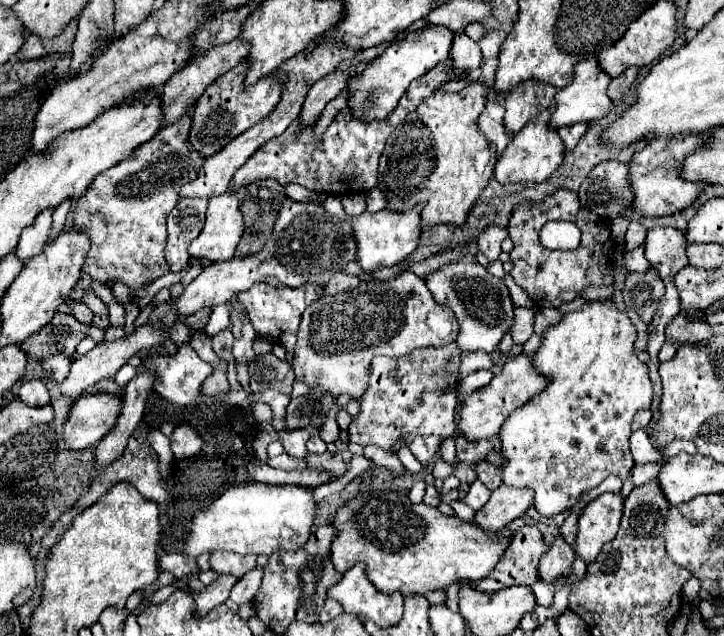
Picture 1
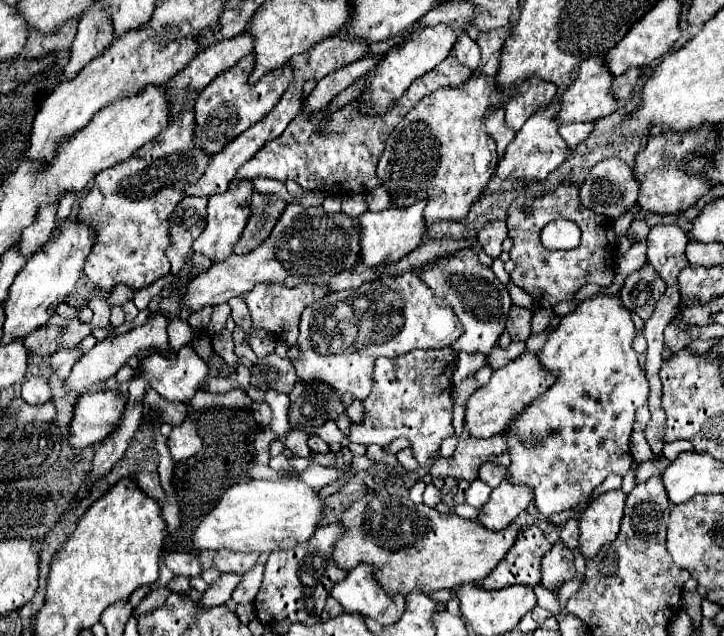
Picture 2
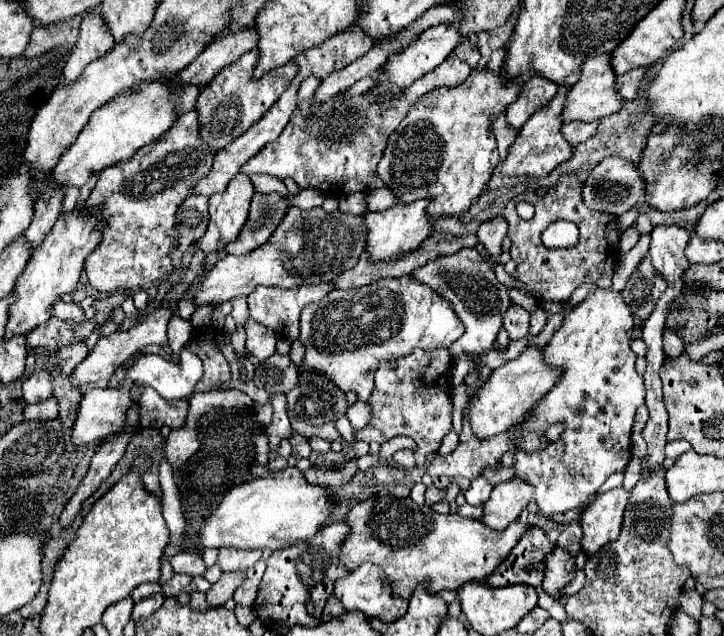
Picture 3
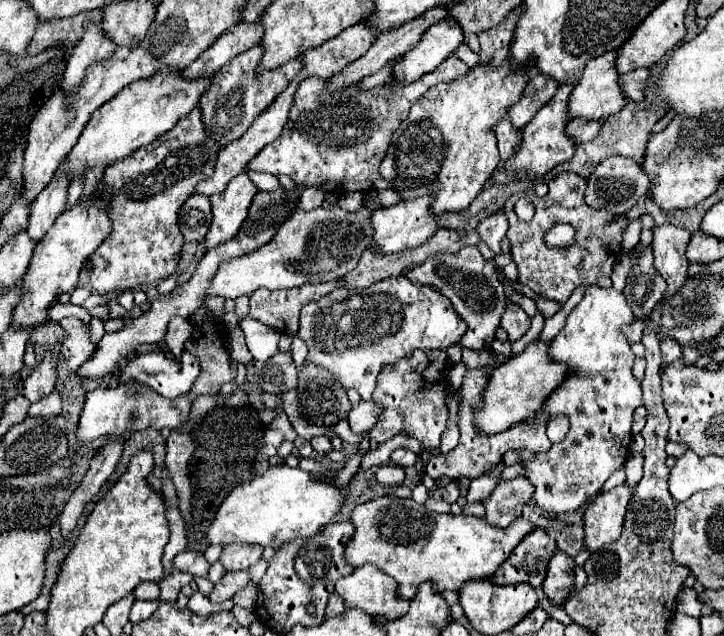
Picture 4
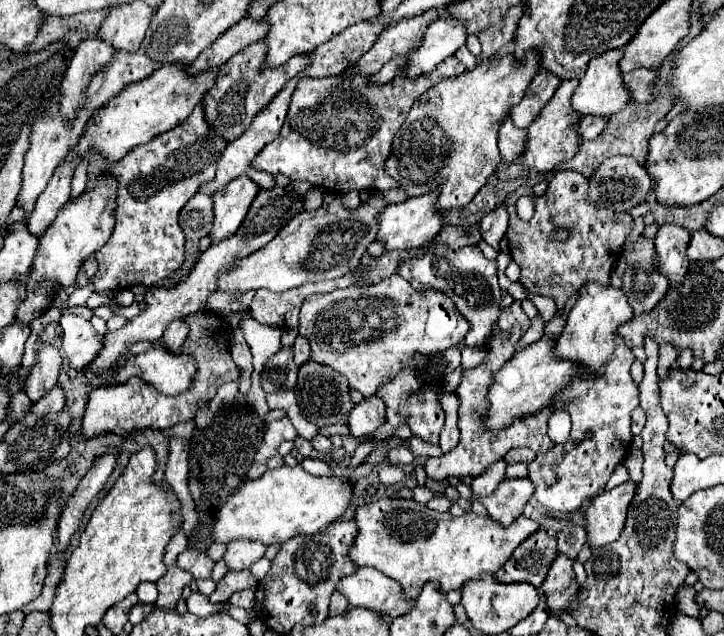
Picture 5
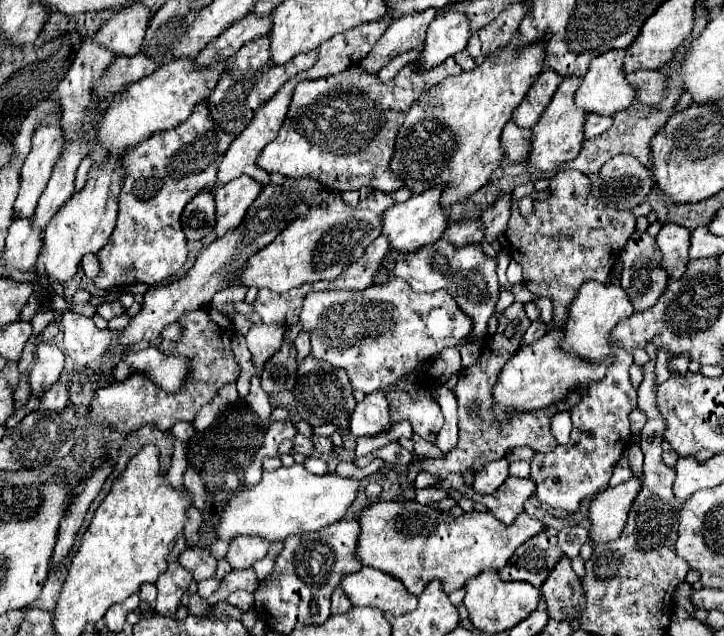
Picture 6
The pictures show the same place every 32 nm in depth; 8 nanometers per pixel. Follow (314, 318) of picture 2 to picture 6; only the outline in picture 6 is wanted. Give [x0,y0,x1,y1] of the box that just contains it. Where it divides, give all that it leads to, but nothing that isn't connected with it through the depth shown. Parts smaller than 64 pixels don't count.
[300,280,472,394]

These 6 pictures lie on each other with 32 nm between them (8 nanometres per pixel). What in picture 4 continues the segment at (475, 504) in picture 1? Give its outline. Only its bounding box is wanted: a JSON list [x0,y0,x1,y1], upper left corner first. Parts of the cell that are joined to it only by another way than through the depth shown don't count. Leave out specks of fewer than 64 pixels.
[466,474,498,504]

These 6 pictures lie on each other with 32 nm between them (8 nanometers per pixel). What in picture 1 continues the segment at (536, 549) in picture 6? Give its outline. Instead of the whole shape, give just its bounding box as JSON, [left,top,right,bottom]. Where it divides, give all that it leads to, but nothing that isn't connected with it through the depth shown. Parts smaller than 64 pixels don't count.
[470,526,548,592]

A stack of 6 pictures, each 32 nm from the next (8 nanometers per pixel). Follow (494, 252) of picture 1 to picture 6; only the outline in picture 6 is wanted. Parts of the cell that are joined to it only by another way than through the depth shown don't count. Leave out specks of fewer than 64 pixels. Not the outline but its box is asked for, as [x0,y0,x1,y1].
[482,192,512,244]

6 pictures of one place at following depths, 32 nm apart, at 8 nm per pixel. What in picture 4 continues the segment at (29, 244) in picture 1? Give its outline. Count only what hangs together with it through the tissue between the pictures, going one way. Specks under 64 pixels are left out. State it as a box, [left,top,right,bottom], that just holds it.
[26,176,68,240]

